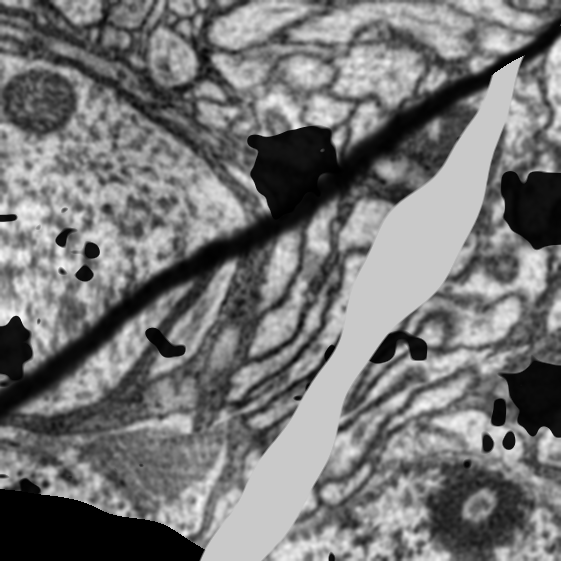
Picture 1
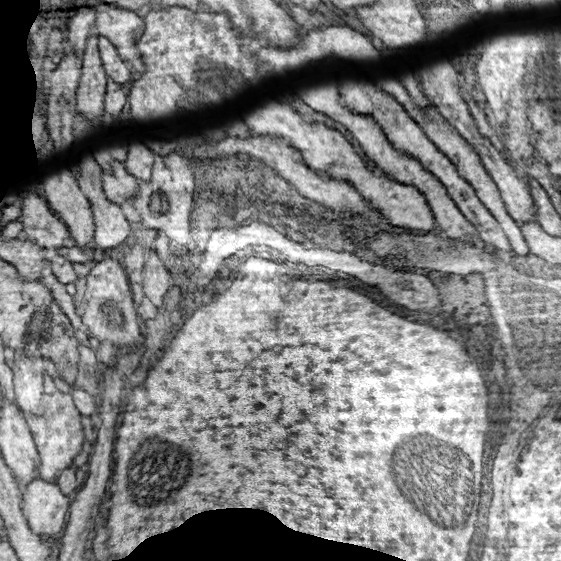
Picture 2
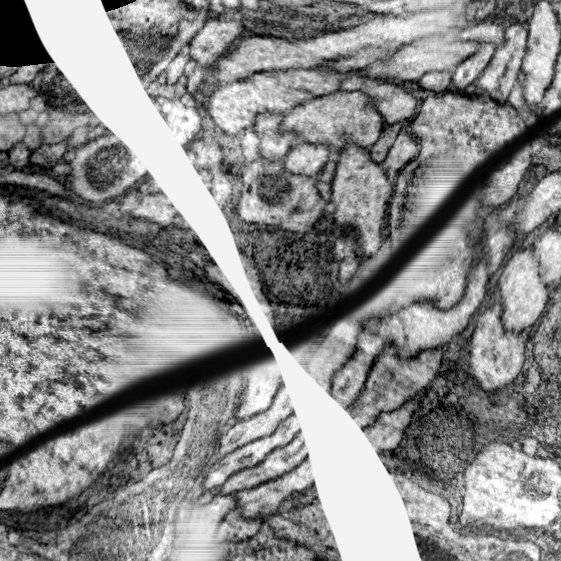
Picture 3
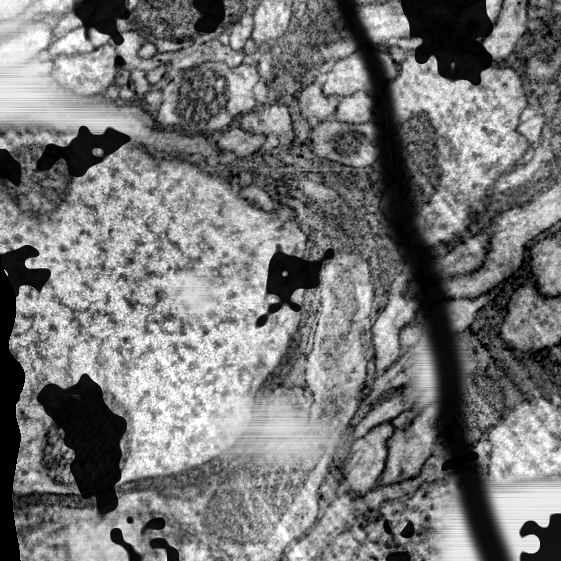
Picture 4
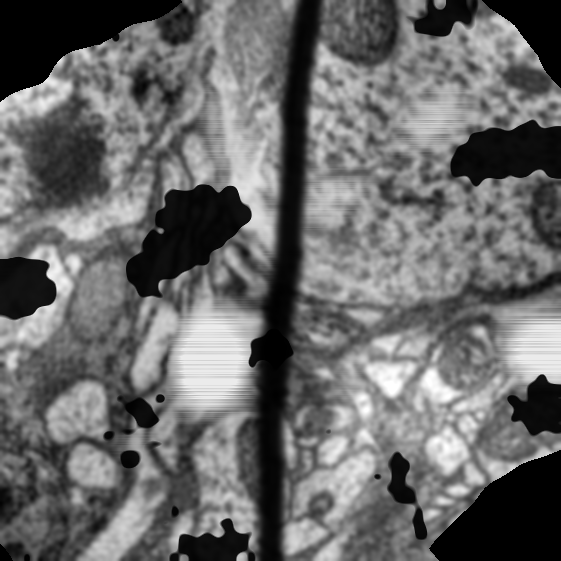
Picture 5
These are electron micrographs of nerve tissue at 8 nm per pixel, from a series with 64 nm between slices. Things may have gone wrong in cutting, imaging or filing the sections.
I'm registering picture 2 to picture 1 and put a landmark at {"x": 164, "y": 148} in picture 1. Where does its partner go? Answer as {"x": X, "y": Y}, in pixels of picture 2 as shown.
{"x": 193, "y": 350}

